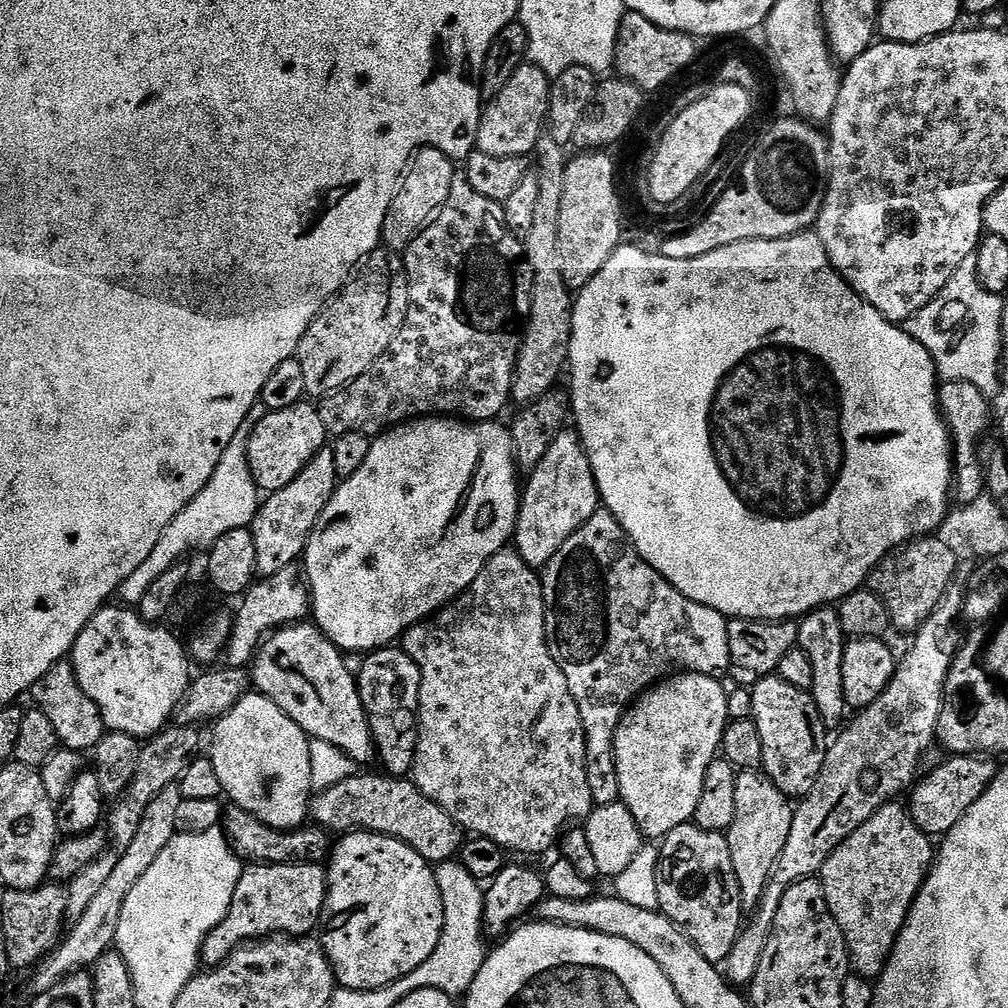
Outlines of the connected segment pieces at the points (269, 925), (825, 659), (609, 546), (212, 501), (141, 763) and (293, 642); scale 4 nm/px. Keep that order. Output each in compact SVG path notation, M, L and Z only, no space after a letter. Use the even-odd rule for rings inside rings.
M270 863L241 871L226 918L222 918L222 922L218 922L218 926L202 942L201 961L215 966L230 959L233 952L249 942L260 942L277 934L304 938L307 932L315 933L324 915L327 893L328 879L325 869L319 864L298 866Z
M825 606L808 613L799 621L796 628L796 644L804 651L804 656L808 659L808 672L812 675L810 699L816 707L819 723L825 729L836 727L839 729L845 723L844 712L849 711L842 690L842 658L845 643L846 637L840 626L839 611L832 606Z
M598 510L581 528L572 535L554 554L554 558L548 567L543 569L542 583L544 586L544 613L546 614L546 638L548 639L548 649L552 655L552 660L560 669L562 674L566 674L566 682L570 686L570 694L578 706L578 714L582 718L584 727L584 741L586 742L586 774L590 782L590 794L593 805L597 808L610 806L620 800L620 787L616 777L616 755L614 754L614 734L618 730L624 713L648 691L649 688L681 673L693 672L703 676L723 677L731 669L732 659L730 658L730 638L728 637L728 620L712 608L707 608L701 604L687 600L685 596L673 588L664 577L659 576L655 570L647 564L641 556L629 547L628 535L622 530L619 524L607 510Z
M250 418L242 422L242 426L238 426L238 434L234 434L234 438L230 438L230 446L222 450L222 458L210 482L206 482L202 494L198 494L198 498L194 498L194 502L190 502L190 506L186 506L186 510L182 510L182 514L178 514L178 518L174 518L174 522L170 522L170 526L162 530L158 546L150 550L150 558L146 558L146 562L142 562L142 566L138 566L138 570L134 570L130 578L121 582L118 593L119 599L124 599L121 601L128 602L131 596L133 599L146 594L146 590L150 590L159 576L185 559L187 552L192 552L195 548L207 550L214 542L218 542L218 538L242 526L251 525L262 503L262 493L250 474L248 462L248 443L255 425L256 420Z
M169 726L164 729L158 736L153 736L141 747L140 757L138 758L138 770L134 770L134 782L124 792L124 795L115 801L116 804L107 809L106 828L106 847L104 853L94 860L90 866L82 870L66 885L66 917L69 921L74 922L86 914L90 902L99 892L102 886L106 886L110 873L118 867L118 862L122 862L122 854L130 850L130 842L134 842L135 835L138 834L138 825L142 822L142 814L146 814L146 806L162 794L162 790L173 787L184 775L185 770L193 764L198 758L196 752L200 748L199 727L179 727Z
M312 622L299 624L277 630L261 643L255 660L250 665L250 680L255 691L270 698L280 711L298 725L312 740L328 742L342 751L353 765L373 763L374 745L372 731L368 726L368 716L360 702L360 692L356 688L356 676L344 665L345 657L336 645L324 637L324 633Z

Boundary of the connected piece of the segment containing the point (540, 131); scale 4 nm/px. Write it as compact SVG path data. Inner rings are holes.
M525 62L506 82L498 98L487 101L480 113L475 151L490 160L520 160L536 148L546 132L549 79L534 64Z

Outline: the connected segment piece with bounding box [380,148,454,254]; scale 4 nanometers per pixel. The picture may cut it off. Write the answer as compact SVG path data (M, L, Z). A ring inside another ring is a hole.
M437 148L423 149L411 157L400 186L386 210L386 218L380 231L385 249L388 247L396 254L403 253L404 249L410 246L410 242L414 242L417 234L440 215L440 211L448 201L450 186L454 179L452 168L454 168L453 161L443 156Z

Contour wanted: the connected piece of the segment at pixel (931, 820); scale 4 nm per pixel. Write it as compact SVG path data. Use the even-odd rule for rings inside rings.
M972 756L948 758L945 764L940 764L928 777L917 779L911 789L912 797L906 800L906 807L917 831L929 838L942 838L982 798L982 794L994 782L998 764L992 758L975 758Z

